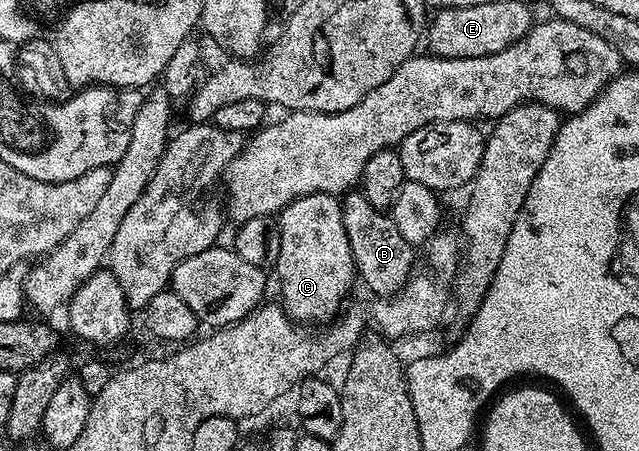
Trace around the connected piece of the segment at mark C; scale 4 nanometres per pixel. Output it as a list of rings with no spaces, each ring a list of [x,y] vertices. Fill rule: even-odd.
[[[314,193],[293,199],[293,203],[289,203],[277,214],[277,220],[281,235],[281,255],[277,255],[273,273],[279,276],[283,310],[292,321],[307,327],[319,327],[336,320],[344,308],[343,300],[350,295],[355,281],[357,285],[353,251],[349,251],[349,235],[345,235],[345,223],[341,219],[340,198],[333,193]]]

